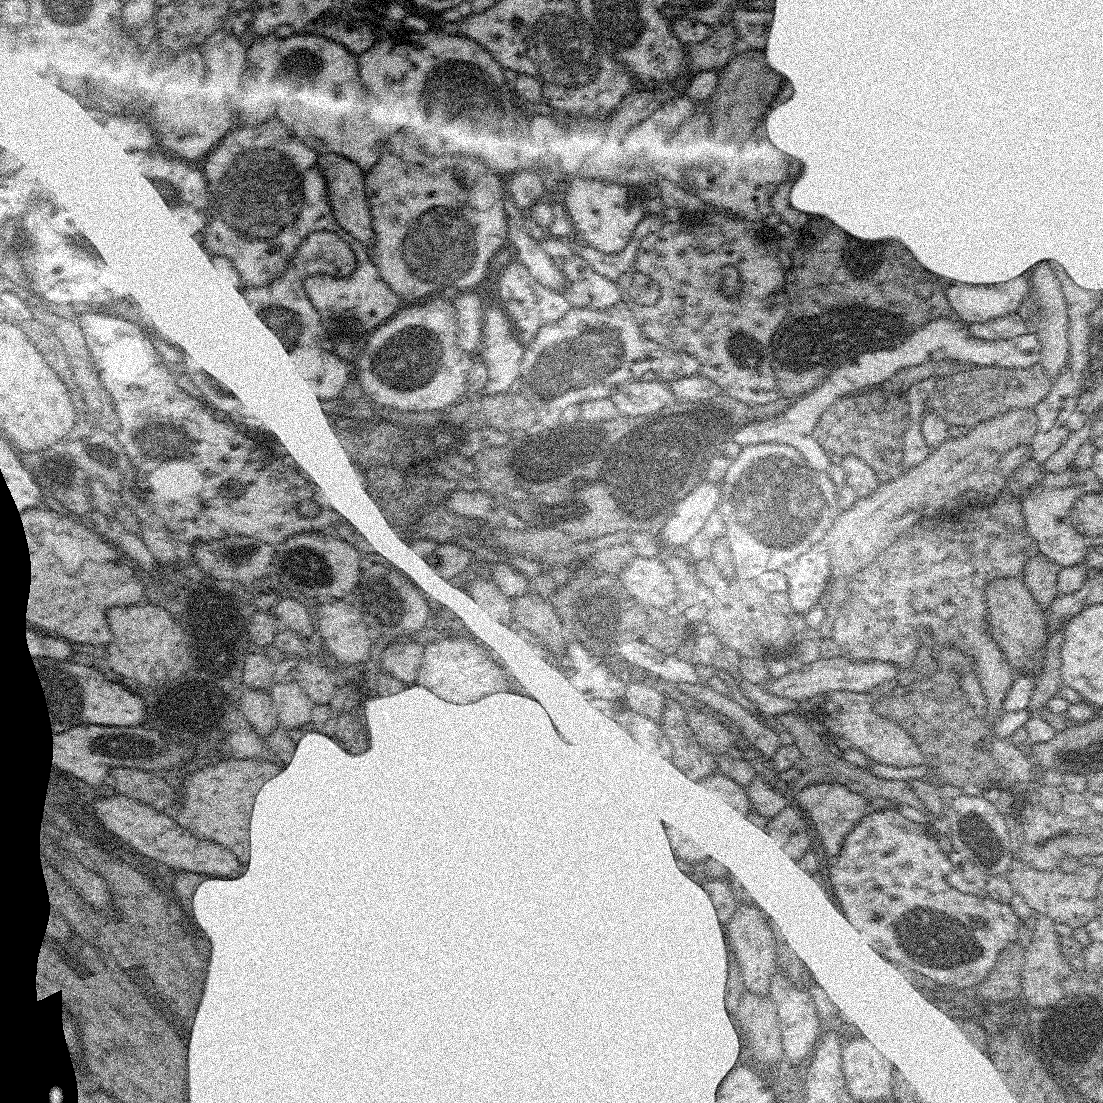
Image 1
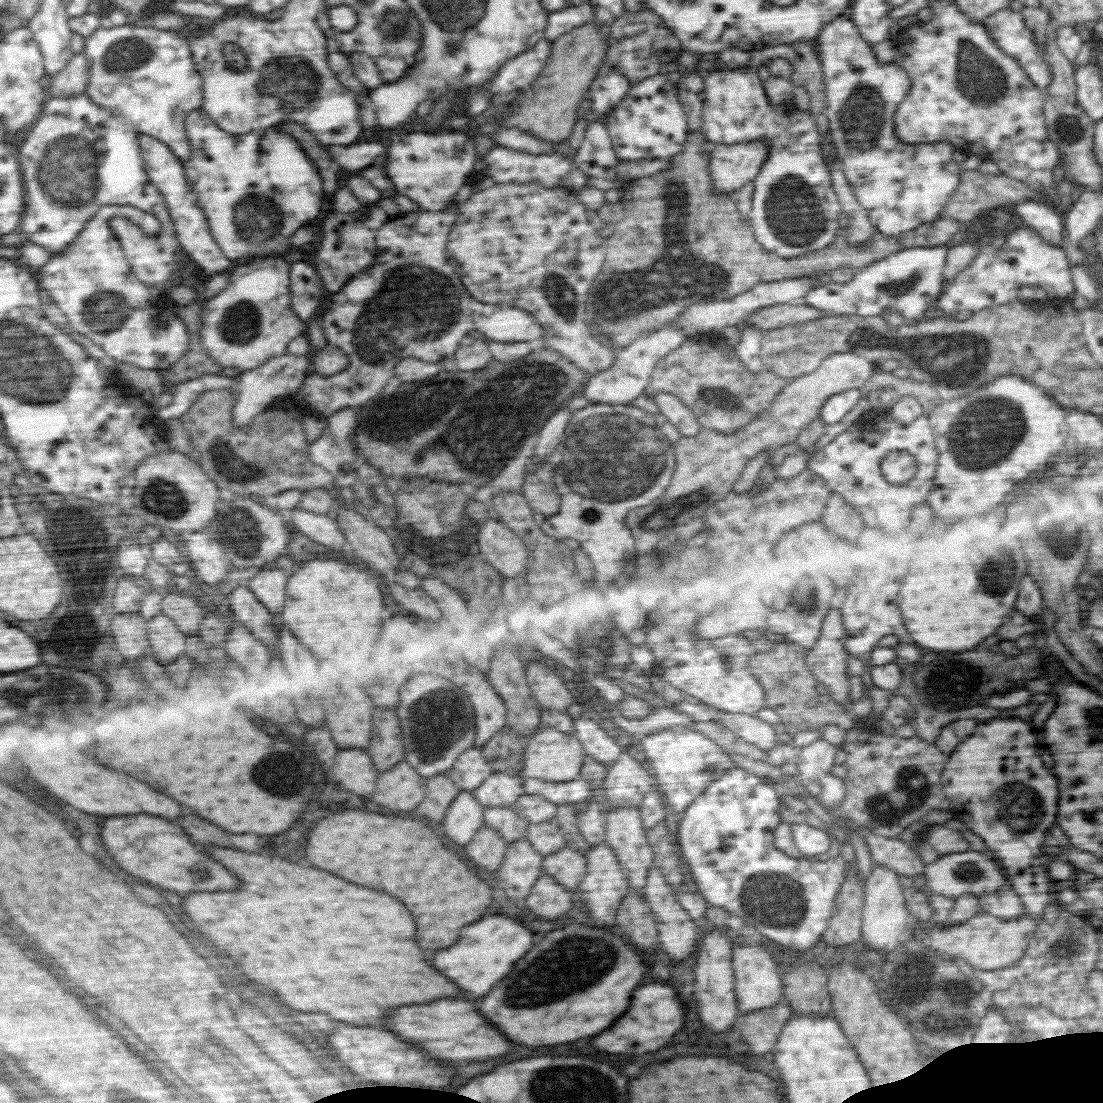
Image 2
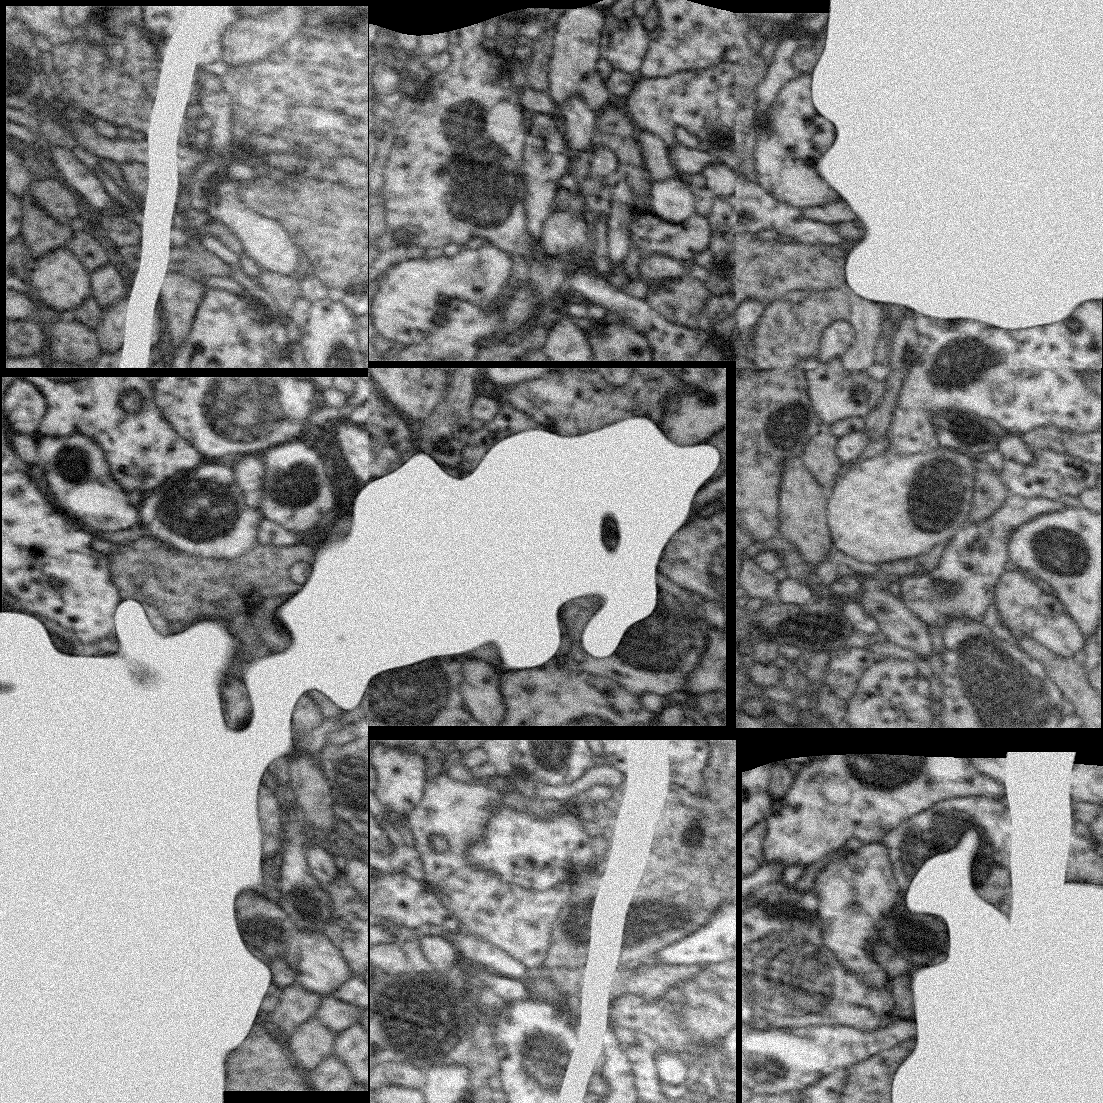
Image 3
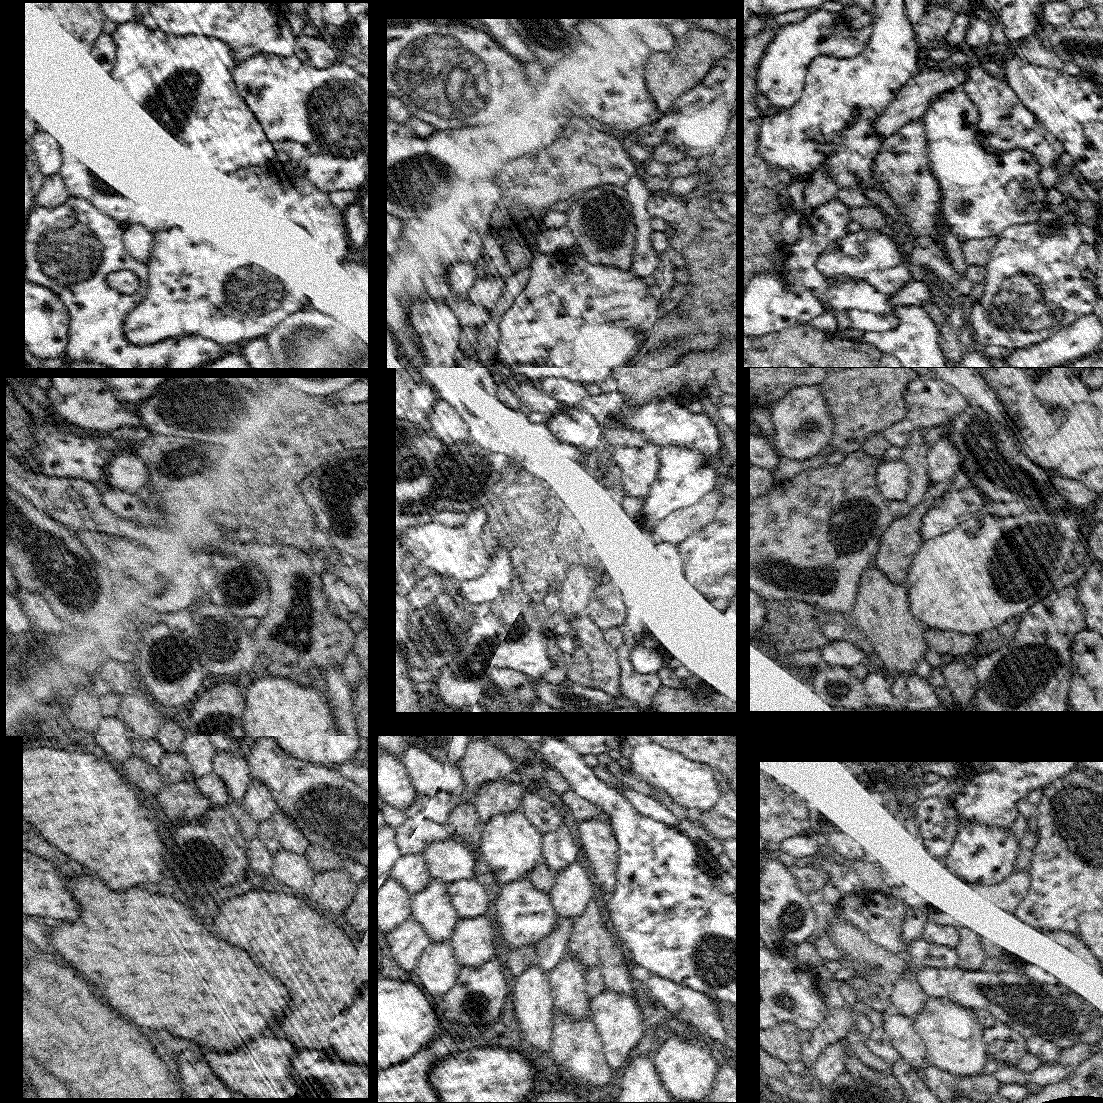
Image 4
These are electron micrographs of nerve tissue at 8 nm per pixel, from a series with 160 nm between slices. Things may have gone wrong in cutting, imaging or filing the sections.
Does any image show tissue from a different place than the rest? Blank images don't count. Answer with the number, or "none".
none

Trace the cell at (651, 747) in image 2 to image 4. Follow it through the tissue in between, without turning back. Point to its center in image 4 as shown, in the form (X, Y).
(599, 843)

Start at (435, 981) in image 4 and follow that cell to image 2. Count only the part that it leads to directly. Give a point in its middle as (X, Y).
(521, 866)

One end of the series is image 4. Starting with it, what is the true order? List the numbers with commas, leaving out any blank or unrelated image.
4, 3, 1, 2

